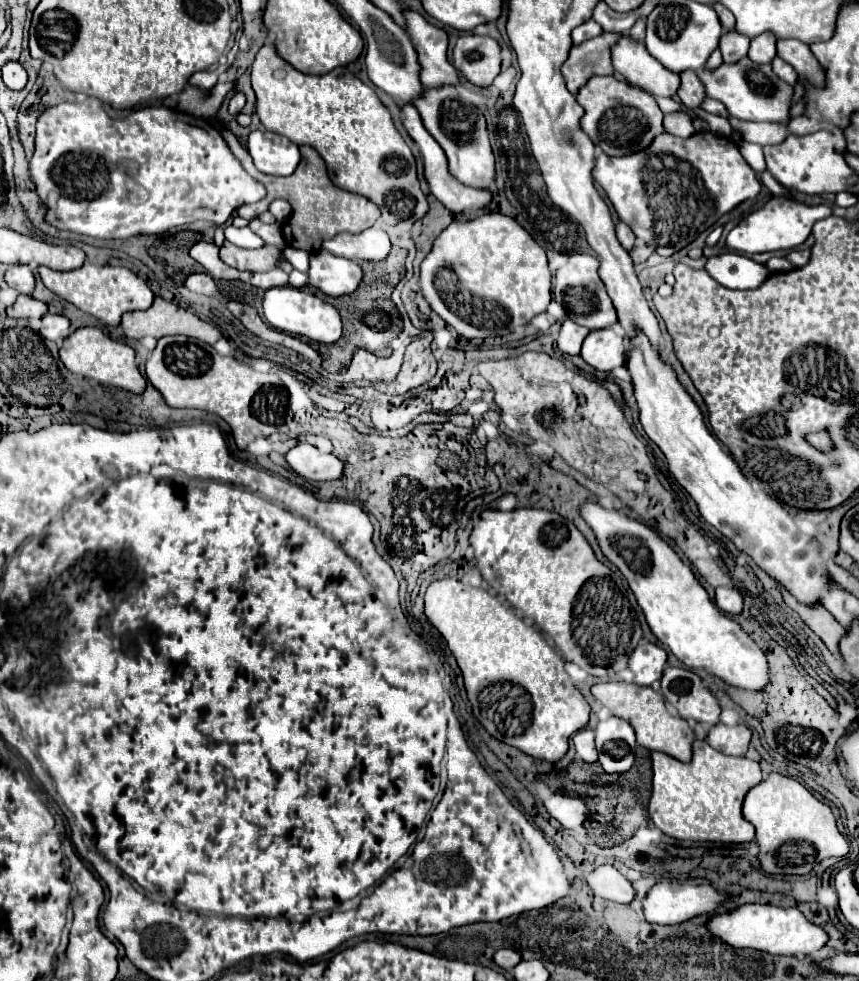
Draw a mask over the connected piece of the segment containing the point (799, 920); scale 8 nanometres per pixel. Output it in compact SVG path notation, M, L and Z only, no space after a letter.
M745 904L727 914L717 914L711 918L707 928L723 938L723 942L735 948L753 948L767 954L785 956L807 956L817 954L829 940L821 926L811 924L797 908L777 908L769 904Z

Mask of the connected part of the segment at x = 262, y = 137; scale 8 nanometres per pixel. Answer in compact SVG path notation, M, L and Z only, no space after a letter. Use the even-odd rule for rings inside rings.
M255 130L247 136L247 150L257 170L271 176L289 176L299 164L299 148L285 136ZM285 172L285 174L277 174Z

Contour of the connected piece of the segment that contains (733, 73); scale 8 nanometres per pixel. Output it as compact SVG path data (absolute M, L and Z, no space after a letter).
M749 58L737 62L735 66L721 64L717 70L699 72L703 78L703 86L707 96L723 102L731 116L751 122L775 122L775 124L789 124L791 120L791 104L793 104L793 86L783 82L773 70L771 64L759 66Z

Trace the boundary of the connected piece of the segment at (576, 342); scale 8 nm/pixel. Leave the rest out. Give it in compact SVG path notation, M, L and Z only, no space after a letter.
M565 320L561 324L561 330L559 330L557 346L565 354L579 354L581 344L583 344L587 334L589 334L589 330L585 326L579 326L579 324L571 322L571 320Z

